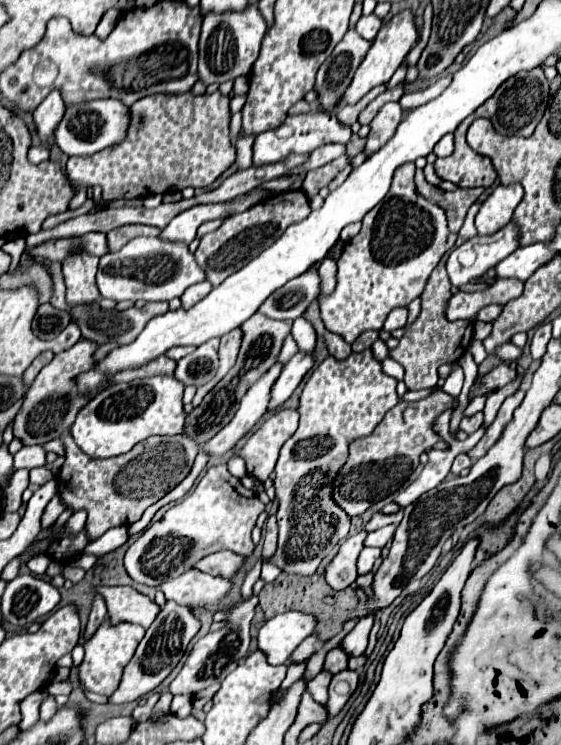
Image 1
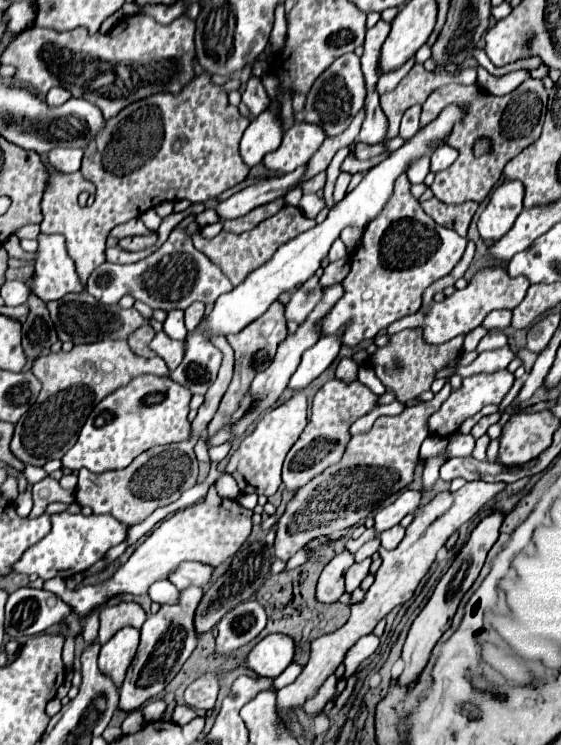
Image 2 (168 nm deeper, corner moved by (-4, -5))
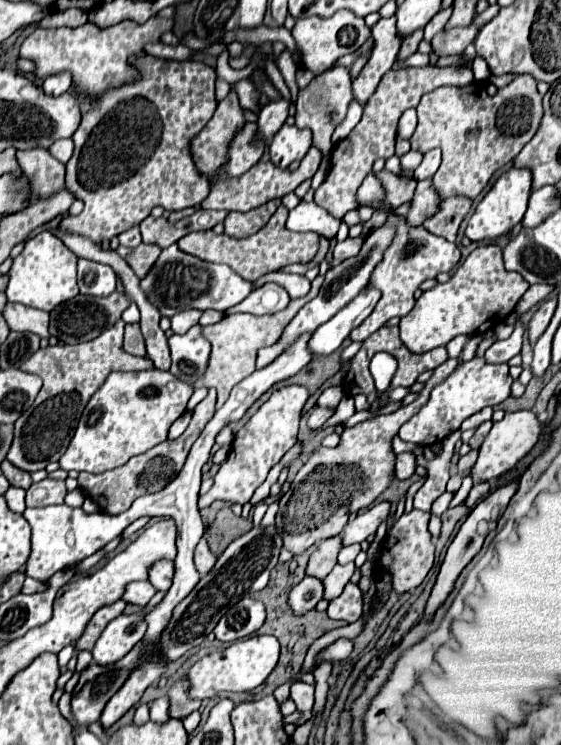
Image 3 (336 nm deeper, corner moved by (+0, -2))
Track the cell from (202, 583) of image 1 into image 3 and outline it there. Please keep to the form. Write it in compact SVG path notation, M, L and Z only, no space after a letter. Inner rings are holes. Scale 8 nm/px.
M136 581L126 585L126 591L122 593L122 601L126 601L128 605L138 605L144 607L152 597L154 597L156 589L150 587L150 583L146 581Z

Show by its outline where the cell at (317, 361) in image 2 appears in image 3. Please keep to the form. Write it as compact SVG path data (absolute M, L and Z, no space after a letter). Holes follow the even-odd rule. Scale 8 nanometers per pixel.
M366 289L358 293L334 319L326 321L322 327L318 327L310 339L310 349L316 357L320 355L330 355L334 353L342 341L350 335L354 327L358 327L370 313L372 307L378 303L380 291L378 289Z

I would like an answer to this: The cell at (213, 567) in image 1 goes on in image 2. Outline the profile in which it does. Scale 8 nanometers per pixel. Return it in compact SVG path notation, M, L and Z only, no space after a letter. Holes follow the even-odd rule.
M184 562L168 576L168 580L174 582L174 586L180 590L186 590L186 586L206 588L212 582L212 572L214 566L206 566L202 562Z

